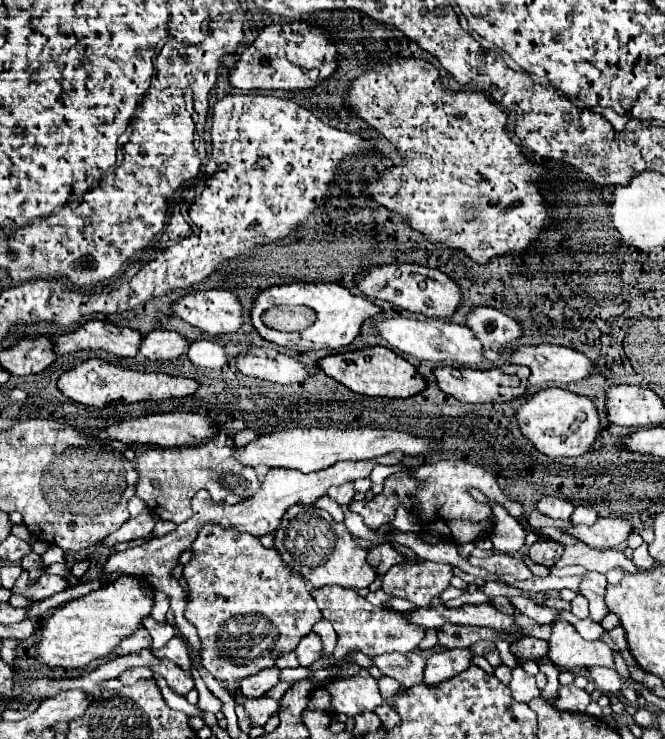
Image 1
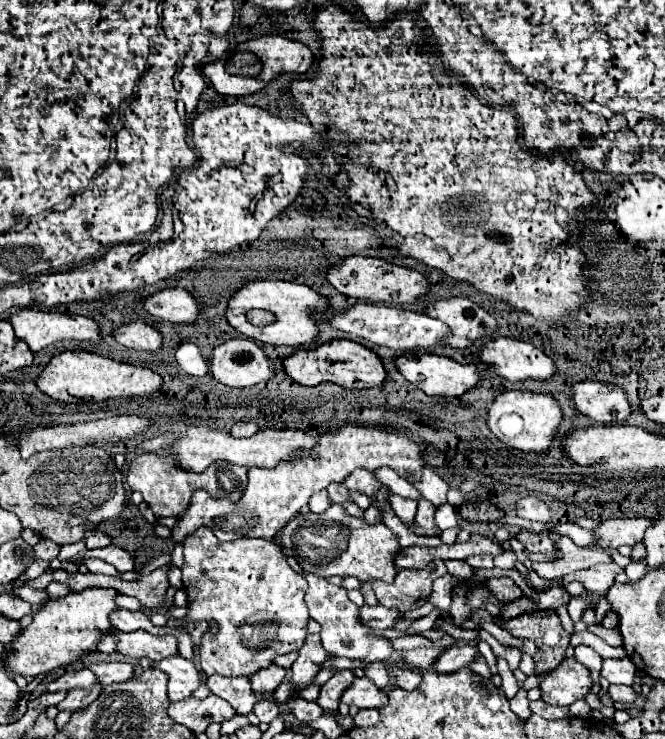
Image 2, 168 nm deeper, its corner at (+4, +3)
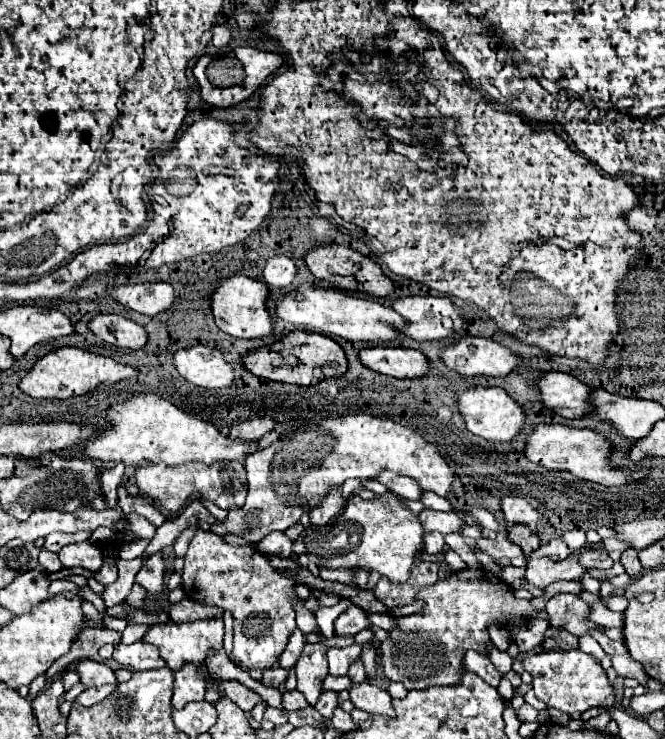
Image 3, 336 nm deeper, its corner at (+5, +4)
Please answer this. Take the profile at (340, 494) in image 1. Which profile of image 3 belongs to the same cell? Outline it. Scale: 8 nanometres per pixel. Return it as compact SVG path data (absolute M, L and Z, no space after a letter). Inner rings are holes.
M382 470L382 474L378 474L378 478L374 478L374 480L380 482L380 484L384 484L390 492L394 492L394 494L398 494L398 496L402 496L402 498L420 500L422 488L420 488L412 478L406 478L406 476L400 476L400 474Z

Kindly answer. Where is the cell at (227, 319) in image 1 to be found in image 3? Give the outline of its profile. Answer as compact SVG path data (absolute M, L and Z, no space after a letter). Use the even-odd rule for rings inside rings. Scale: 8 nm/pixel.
M146 282L134 286L120 286L108 292L110 298L140 314L156 316L174 304L174 290L166 282Z

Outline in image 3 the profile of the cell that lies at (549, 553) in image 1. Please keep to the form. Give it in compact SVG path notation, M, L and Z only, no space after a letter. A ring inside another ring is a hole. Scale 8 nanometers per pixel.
M524 524L510 526L510 528L508 528L508 538L510 538L514 544L518 544L526 556L532 554L534 550L538 550L538 546L540 546L536 532L532 532L532 530L530 530L528 526L524 526Z

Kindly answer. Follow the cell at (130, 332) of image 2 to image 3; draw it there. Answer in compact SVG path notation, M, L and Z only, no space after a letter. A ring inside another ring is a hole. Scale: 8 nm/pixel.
M100 314L90 322L90 330L102 338L108 344L140 350L148 342L148 332L136 324L134 320L128 320L118 314Z

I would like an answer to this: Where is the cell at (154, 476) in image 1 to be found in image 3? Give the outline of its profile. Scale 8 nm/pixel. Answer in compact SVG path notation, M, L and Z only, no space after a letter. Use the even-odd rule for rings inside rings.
M202 462L182 464L182 466L164 466L164 464L146 464L134 470L136 486L146 494L148 500L158 504L166 514L176 514L178 508L194 494L202 494L206 500L216 506L230 510L234 506L242 506L246 498L246 470L242 462L214 462L210 466Z

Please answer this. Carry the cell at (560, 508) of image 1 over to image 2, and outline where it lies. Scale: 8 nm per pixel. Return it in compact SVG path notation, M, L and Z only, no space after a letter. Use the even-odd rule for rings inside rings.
M529 495L529 497L523 497L517 501L517 517L523 517L527 521L547 523L551 517L551 509L537 497Z

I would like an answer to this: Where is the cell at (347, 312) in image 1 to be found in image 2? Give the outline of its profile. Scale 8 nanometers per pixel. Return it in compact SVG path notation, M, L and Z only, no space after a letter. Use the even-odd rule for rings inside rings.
M249 281L245 283L241 289L237 289L233 293L233 297L229 299L227 305L227 321L229 325L239 331L241 335L267 343L267 345L305 345L311 343L319 337L319 329L317 323L311 319L311 315L315 311L325 311L329 307L329 301L325 297L321 297L319 293L315 293L311 287L305 285L297 285L297 283L289 283L289 281ZM249 309L265 309L269 313L273 313L273 323L265 325L265 327L255 327L247 321L247 311Z

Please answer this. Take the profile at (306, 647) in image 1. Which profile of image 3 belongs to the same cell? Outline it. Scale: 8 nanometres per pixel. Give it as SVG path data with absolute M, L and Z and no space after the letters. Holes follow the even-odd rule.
M306 644L294 666L294 672L298 678L298 690L306 696L308 704L314 706L322 692L322 680L328 674L326 646Z

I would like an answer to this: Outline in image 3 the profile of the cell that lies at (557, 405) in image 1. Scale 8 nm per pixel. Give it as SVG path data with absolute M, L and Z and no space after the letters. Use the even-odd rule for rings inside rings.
M470 388L458 396L458 404L460 404L460 412L466 420L466 428L472 434L482 436L486 440L512 442L524 430L526 414L524 414L522 406L516 400L512 400L510 394L506 394L506 390L502 390L502 388Z

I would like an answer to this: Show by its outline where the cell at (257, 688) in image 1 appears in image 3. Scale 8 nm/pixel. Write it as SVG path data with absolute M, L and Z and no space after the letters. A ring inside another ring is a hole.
M268 668L268 670L262 672L262 680L260 680L260 682L262 682L264 686L278 688L278 686L284 684L286 676L288 676L288 670L284 670L284 668Z

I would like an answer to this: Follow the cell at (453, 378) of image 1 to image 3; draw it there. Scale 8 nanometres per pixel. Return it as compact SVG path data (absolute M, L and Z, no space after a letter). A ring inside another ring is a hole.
M374 346L360 352L362 364L374 372L394 378L422 378L430 372L430 362L420 350Z

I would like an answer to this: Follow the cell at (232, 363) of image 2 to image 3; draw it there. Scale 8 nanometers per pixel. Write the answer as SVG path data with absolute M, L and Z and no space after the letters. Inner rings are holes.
M192 346L174 354L178 372L192 384L202 388L226 388L234 384L234 368L222 350L208 346Z

